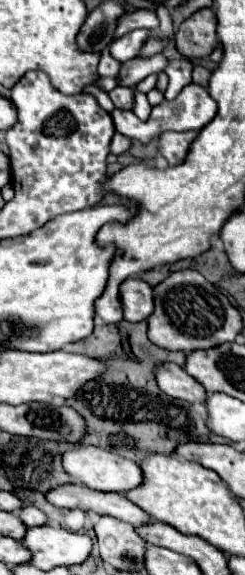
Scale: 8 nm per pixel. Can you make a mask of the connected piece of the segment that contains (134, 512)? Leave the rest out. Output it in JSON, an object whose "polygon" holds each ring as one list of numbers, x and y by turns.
{"polygon":[[68,485,68,487,60,487,58,491,50,491,46,499,54,503,56,507,110,515,134,527,146,525,150,521,150,515,144,513,140,507,136,507,132,501,128,501,126,495,122,493,104,493,104,491,94,491,94,489,80,487,80,485]]}

